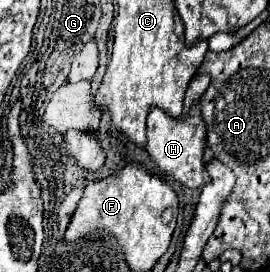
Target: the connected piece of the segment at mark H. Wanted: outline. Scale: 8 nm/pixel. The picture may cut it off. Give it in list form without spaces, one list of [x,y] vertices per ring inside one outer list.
[[[199,104],[193,106],[191,116],[181,120],[173,120],[171,116],[165,116],[163,110],[153,108],[147,116],[147,152],[151,160],[159,166],[159,170],[179,184],[187,188],[201,188],[209,184],[209,174],[203,166],[203,148],[205,148],[205,122],[199,112]]]

